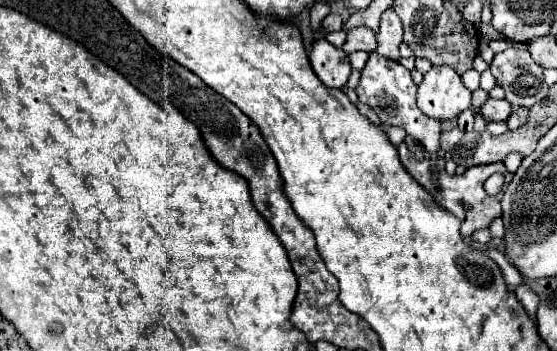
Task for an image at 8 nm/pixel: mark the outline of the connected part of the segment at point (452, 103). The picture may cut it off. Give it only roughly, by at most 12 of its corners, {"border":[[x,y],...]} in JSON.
{"border":[[431,67],[417,91],[419,109],[437,121],[471,107],[455,69]]}

